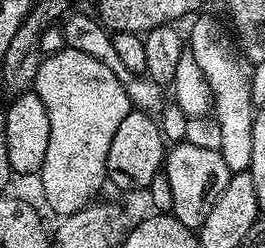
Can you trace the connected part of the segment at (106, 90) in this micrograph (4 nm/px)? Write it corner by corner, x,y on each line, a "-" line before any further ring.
68,47
42,59
33,88
43,98
51,122
47,158
39,173
41,192
57,218
64,218
101,196
101,187
107,184
107,150
111,150
111,138
115,138
119,122
127,118
131,103
123,85
102,61

